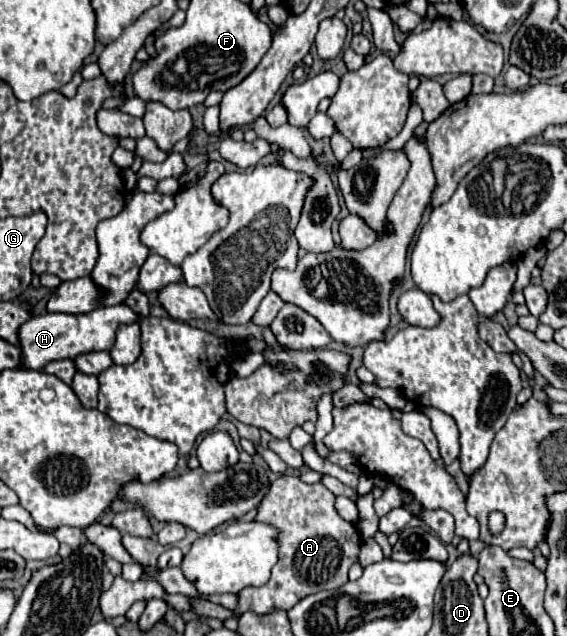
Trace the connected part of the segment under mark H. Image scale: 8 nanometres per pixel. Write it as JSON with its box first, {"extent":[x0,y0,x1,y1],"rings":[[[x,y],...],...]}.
{"extent":[18,306,140,370],"rings":[[[102,306],[88,314],[42,314],[32,316],[18,328],[20,342],[20,366],[28,370],[42,370],[52,360],[76,358],[78,354],[94,352],[94,350],[110,350],[116,340],[116,328],[120,324],[130,324],[132,320],[140,320],[128,306]]]}

